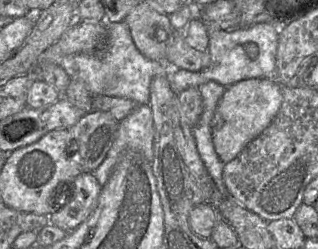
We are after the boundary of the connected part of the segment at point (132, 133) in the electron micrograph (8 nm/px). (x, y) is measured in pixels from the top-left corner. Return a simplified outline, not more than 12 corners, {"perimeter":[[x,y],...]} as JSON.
{"perimeter":[[149,104],[120,121],[104,161],[92,172],[104,185],[127,149],[153,161],[154,126]]}

